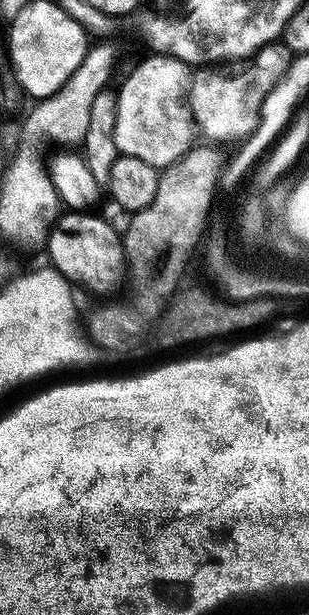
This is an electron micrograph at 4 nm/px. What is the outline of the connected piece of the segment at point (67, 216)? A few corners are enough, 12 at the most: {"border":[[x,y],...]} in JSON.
{"border":[[93,211],[53,222],[52,268],[74,286],[113,293],[125,246]]}

